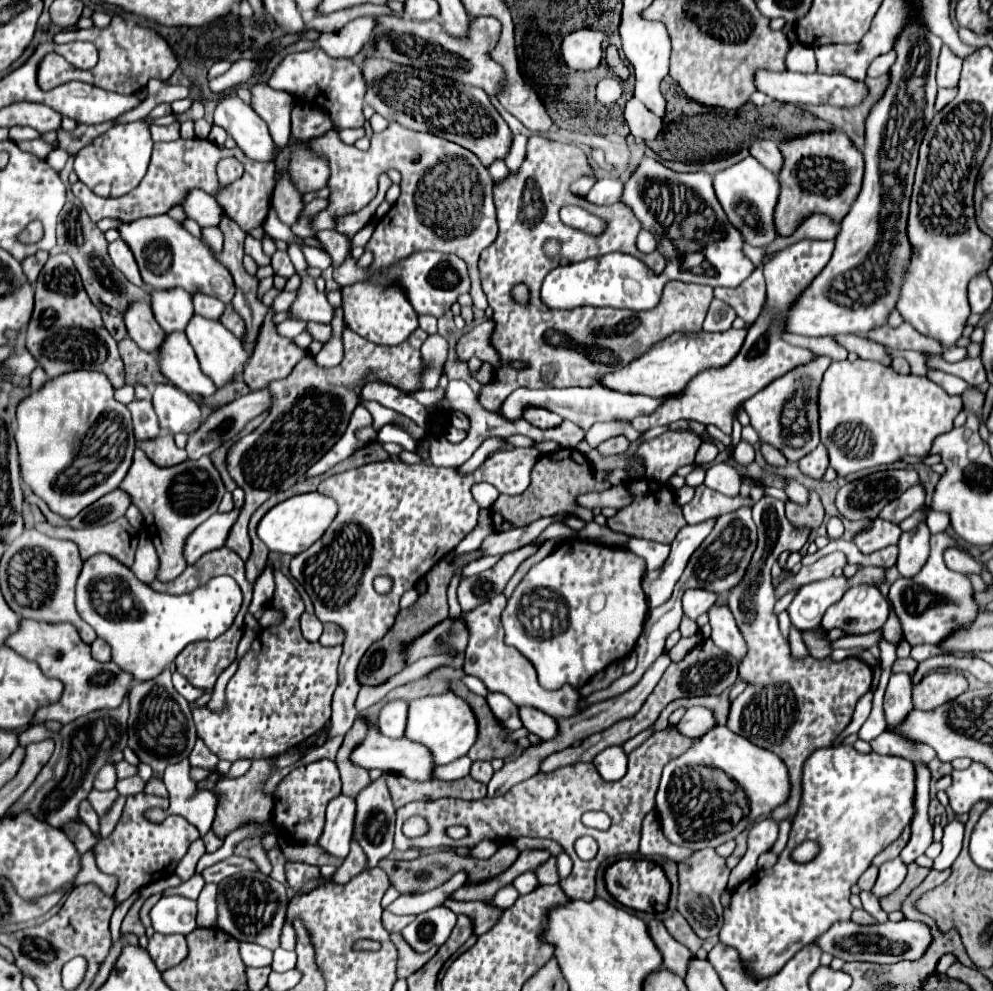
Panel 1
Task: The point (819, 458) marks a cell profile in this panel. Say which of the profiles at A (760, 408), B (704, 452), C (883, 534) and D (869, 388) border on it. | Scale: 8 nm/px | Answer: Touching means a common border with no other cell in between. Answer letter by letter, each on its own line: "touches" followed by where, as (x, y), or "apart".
A: touches (809, 452)
B: apart
C: apart
D: touches (827, 452)

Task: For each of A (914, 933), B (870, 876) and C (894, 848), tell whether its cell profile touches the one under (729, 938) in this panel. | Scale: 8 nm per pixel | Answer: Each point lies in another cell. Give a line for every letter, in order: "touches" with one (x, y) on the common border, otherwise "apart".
A: touches (828, 928)
B: touches (863, 872)
C: touches (889, 843)

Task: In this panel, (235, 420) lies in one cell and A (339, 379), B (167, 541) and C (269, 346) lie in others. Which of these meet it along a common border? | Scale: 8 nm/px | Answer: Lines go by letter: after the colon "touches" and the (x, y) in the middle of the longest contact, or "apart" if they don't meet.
A: touches (272, 398)
B: touches (198, 458)
C: touches (259, 389)

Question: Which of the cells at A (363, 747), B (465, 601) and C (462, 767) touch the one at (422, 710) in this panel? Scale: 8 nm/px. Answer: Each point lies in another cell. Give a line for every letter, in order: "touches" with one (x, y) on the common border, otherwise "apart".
A: touches (424, 745)
B: apart
C: touches (451, 761)

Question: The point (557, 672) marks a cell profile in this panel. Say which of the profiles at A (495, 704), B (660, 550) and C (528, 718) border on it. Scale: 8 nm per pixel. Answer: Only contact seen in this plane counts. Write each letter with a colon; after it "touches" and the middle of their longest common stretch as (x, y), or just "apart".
A: apart
B: touches (638, 556)
C: apart

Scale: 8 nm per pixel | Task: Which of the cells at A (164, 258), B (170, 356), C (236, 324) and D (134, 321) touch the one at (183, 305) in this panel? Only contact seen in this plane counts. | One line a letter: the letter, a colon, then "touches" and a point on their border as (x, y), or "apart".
A: touches (168, 288)
B: touches (174, 331)
C: apart
D: touches (155, 317)

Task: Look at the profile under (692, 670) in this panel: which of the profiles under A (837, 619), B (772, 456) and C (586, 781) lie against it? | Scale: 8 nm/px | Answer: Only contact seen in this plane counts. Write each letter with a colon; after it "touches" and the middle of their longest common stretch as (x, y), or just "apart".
A: apart
B: apart
C: touches (565, 765)

